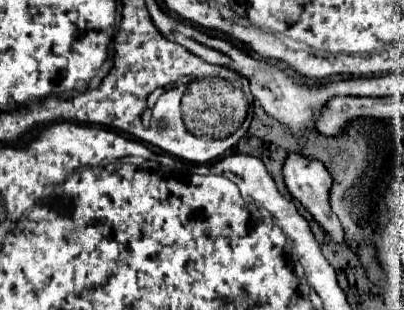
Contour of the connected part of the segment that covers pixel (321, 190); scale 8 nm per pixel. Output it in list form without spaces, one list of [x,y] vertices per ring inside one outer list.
[[[289,155],[287,161],[285,161],[285,167],[283,167],[283,177],[285,177],[285,185],[289,189],[289,193],[293,195],[293,199],[297,199],[311,215],[313,219],[321,225],[321,229],[337,243],[337,245],[343,245],[345,243],[345,233],[343,233],[343,227],[337,219],[337,215],[331,211],[329,207],[329,191],[331,191],[331,175],[329,171],[325,169],[323,163],[315,161],[315,159],[307,159],[303,155]]]

